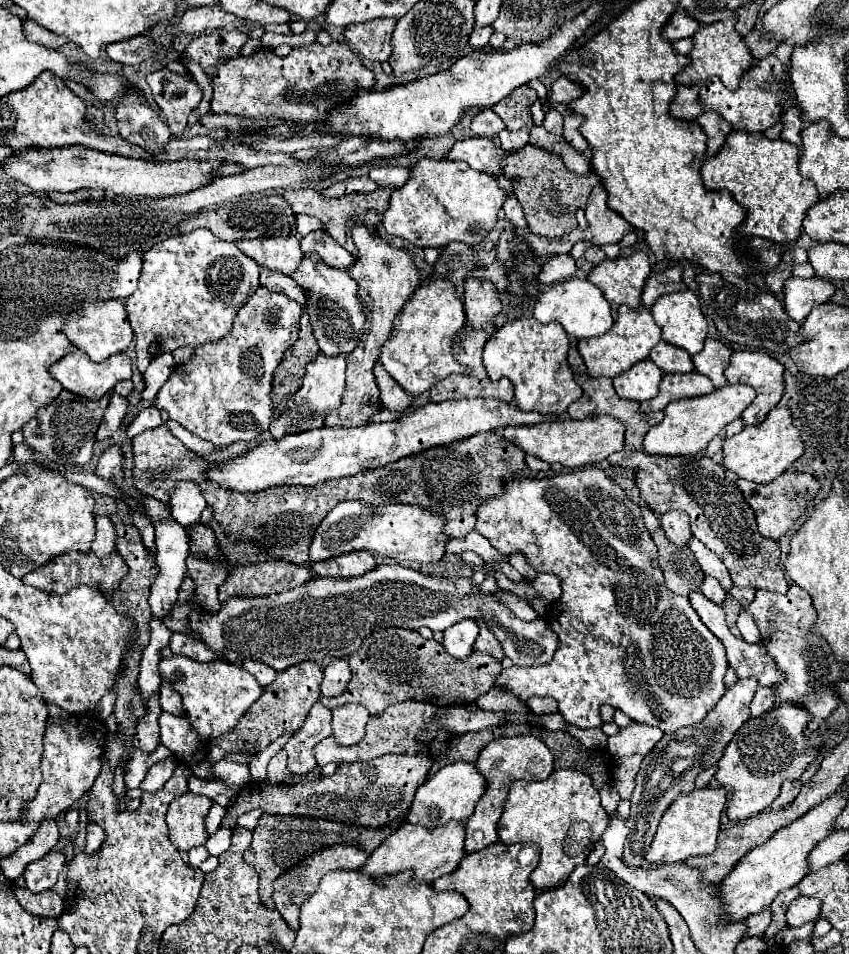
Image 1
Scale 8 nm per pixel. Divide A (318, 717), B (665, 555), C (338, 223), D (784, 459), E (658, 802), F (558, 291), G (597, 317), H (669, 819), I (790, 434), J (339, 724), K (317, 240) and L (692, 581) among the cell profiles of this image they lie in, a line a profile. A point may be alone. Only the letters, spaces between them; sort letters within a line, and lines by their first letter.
A
B L
C
D I
E
F G
H
J
K

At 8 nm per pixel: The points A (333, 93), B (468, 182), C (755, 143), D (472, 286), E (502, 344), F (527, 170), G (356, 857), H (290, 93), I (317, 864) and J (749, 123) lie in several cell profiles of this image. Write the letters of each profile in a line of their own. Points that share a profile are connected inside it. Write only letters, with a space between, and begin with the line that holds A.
A H
B
C
D
E
F
G I
J

